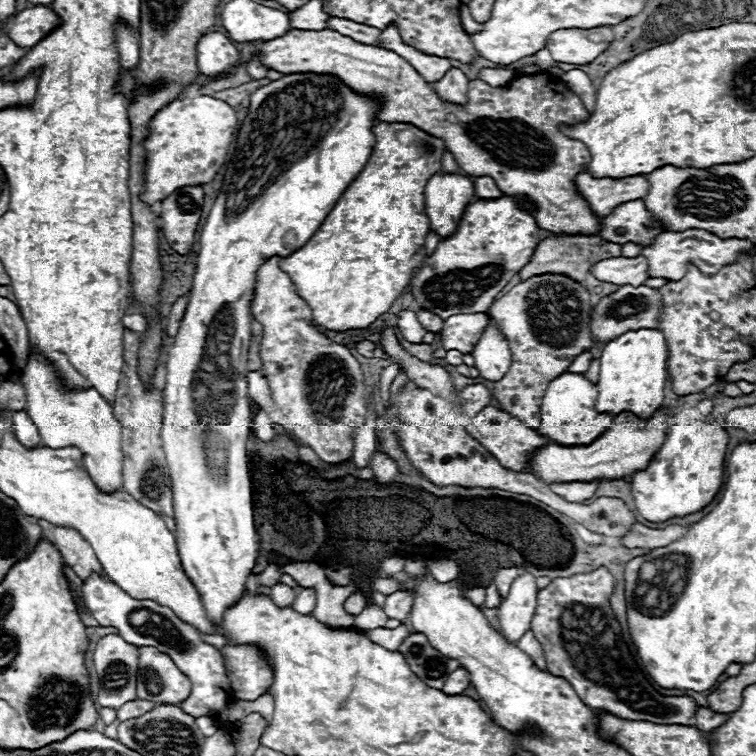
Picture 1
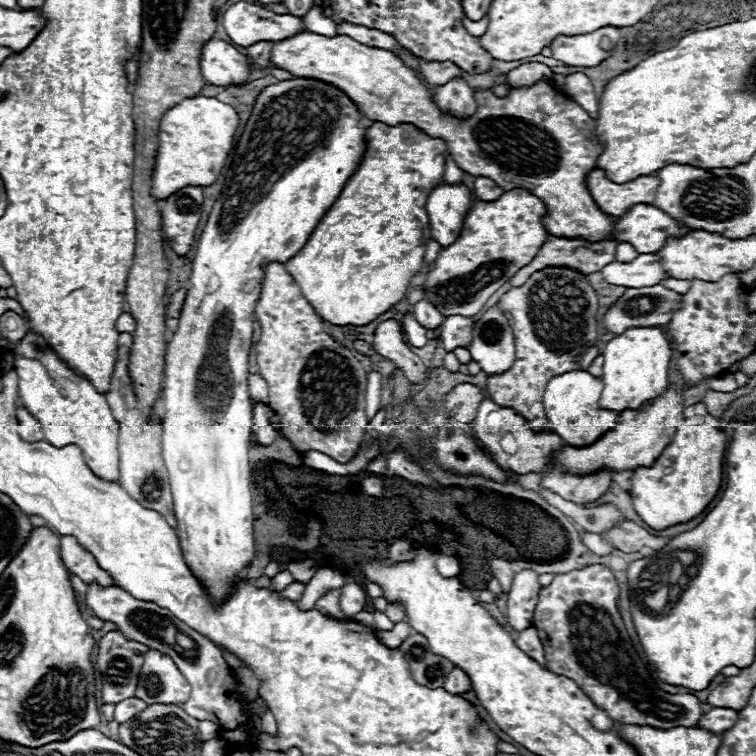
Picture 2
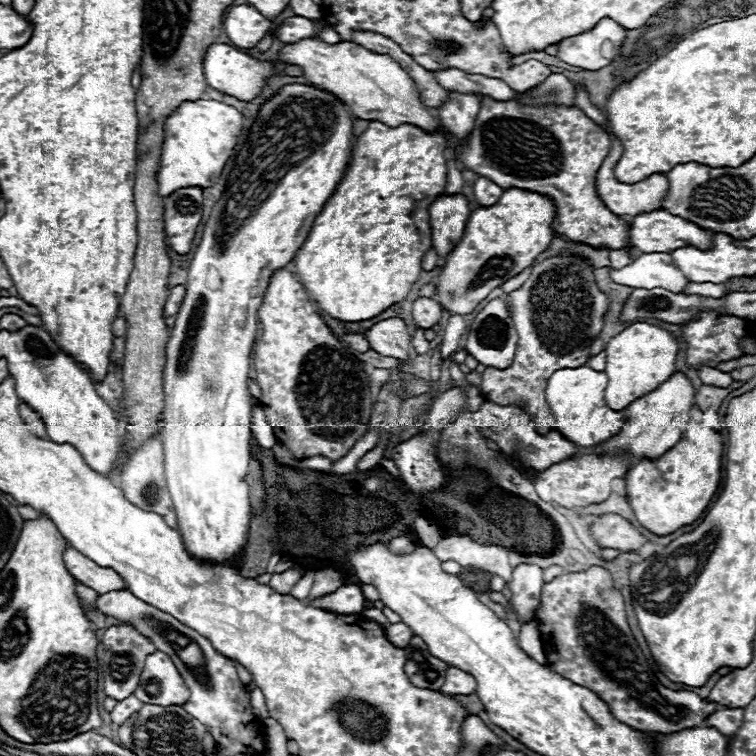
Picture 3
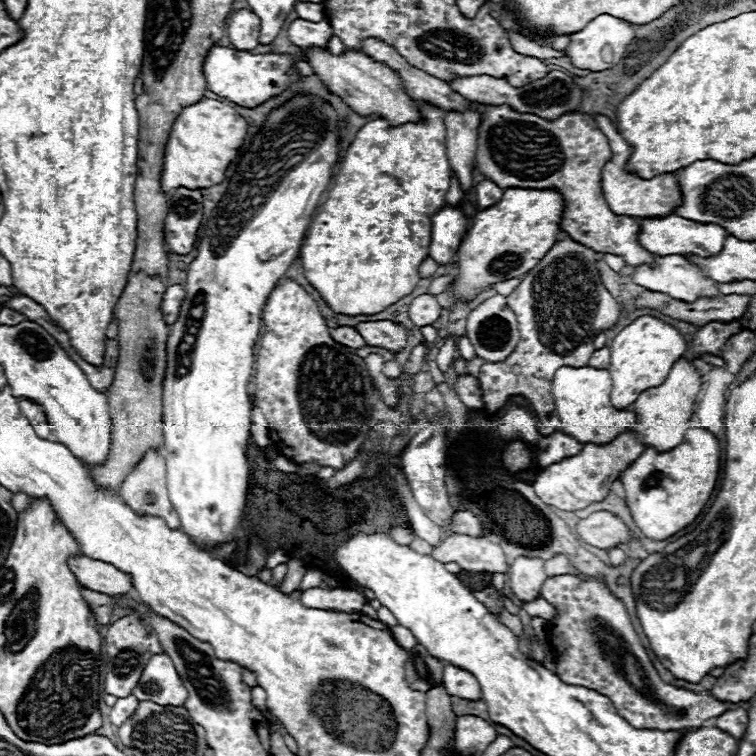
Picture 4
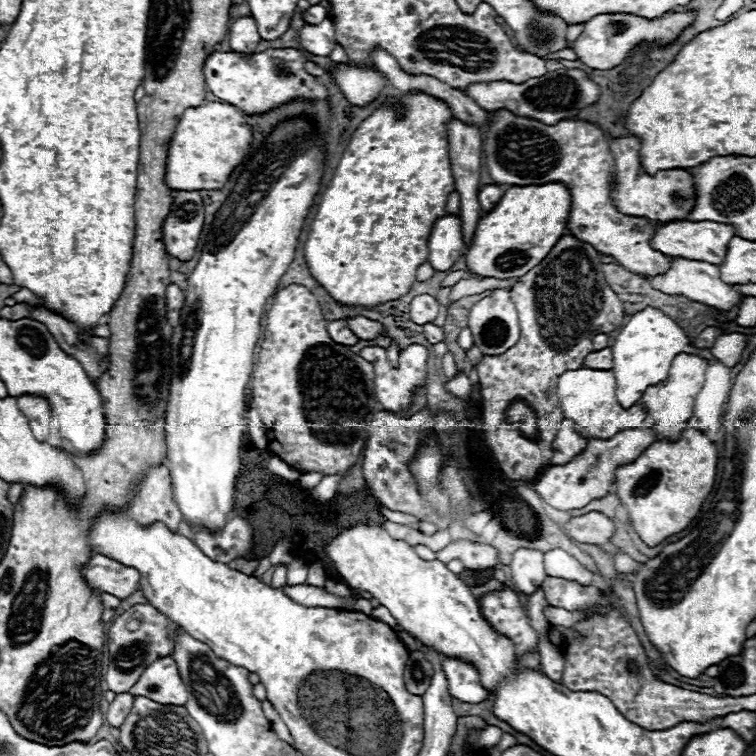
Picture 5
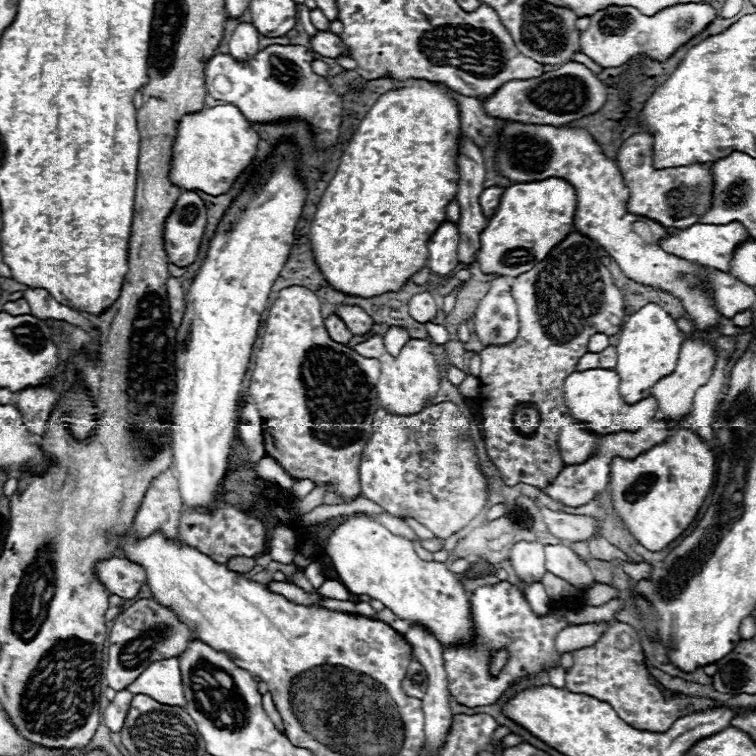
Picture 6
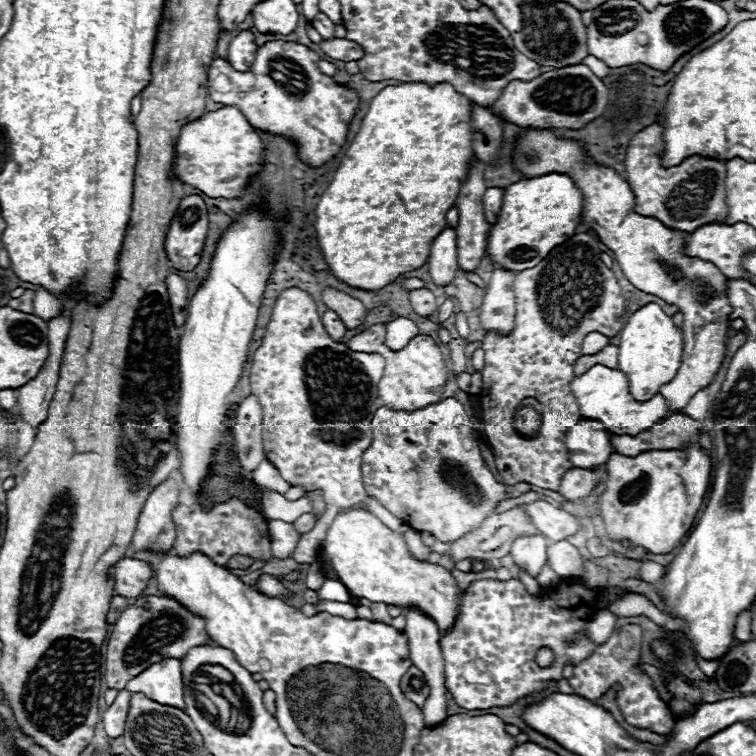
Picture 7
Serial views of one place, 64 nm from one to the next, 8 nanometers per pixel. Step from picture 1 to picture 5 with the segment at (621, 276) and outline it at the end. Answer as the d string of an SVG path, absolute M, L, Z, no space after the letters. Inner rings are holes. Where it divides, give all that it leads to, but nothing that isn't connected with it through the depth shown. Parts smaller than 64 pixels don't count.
M672 258L672 266L666 274L662 276L646 276L646 280L650 282L650 286L654 290L660 290L664 294L672 294L672 296L684 296L692 302L702 302L708 306L716 306L722 310L730 310L734 304L742 302L746 296L732 290L730 284L720 280L720 272L716 266L708 264L708 262L698 262L698 260L686 260L686 258Z

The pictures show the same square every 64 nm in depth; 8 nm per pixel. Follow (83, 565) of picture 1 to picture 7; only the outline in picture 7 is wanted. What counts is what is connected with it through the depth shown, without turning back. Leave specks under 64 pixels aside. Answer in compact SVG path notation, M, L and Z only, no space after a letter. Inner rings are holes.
M122 558L108 570L108 576L114 578L114 592L124 598L138 598L146 584L152 578L152 570L146 562L134 558Z

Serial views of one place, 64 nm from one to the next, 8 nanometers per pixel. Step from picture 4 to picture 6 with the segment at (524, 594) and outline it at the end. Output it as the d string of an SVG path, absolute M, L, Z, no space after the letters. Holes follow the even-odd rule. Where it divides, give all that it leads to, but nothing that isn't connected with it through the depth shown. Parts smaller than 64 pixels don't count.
M518 542L510 552L510 564L524 584L540 582L544 568L544 546L536 542Z

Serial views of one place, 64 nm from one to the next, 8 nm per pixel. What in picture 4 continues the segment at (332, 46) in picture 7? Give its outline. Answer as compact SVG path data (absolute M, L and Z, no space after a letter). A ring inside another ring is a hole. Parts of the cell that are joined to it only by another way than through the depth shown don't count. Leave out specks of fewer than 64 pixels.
M294 20L290 26L288 26L288 40L300 48L306 48L306 46L326 46L328 38L334 34L332 26L328 20L322 20L322 22L308 22L308 20Z

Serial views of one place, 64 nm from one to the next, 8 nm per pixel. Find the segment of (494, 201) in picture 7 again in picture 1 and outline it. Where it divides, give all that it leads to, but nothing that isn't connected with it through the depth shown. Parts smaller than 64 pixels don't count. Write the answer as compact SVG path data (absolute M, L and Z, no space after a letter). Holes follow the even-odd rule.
M478 176L474 178L474 192L478 198L500 198L502 192L496 186L496 182L490 176Z

